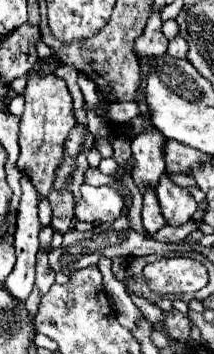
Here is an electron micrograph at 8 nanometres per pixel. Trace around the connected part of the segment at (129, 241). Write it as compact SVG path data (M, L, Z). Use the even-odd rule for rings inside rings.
M119 216L115 222L111 224L99 224L95 226L93 230L89 232L77 232L77 230L71 230L67 234L63 234L63 244L59 248L53 248L49 252L49 266L51 270L57 274L67 274L71 276L73 272L85 268L85 266L91 266L91 264L97 264L97 260L101 256L107 256L107 258L119 258L119 256L147 256L147 254L167 254L167 252L191 252L193 248L189 244L185 246L169 246L169 244L161 244L153 238L145 238L141 234L137 234L135 230L131 230L129 226L129 220L125 216Z

